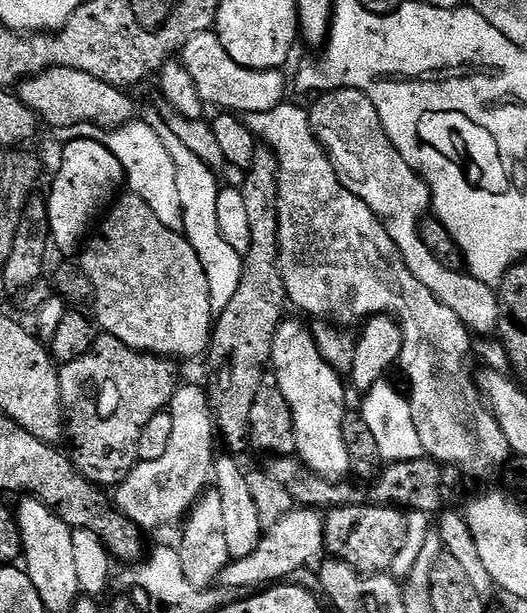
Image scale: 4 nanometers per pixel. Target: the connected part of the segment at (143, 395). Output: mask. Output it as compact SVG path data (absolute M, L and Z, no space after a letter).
M102 334L95 339L92 350L88 350L84 358L76 358L61 365L58 377L64 409L64 428L68 433L68 444L70 440L69 451L81 476L99 486L117 486L128 478L134 465L139 463L140 434L144 426L148 426L148 422L152 422L158 412L169 409L170 399L180 387L174 364L173 359L154 356L150 352L138 352L120 342L120 338Z

